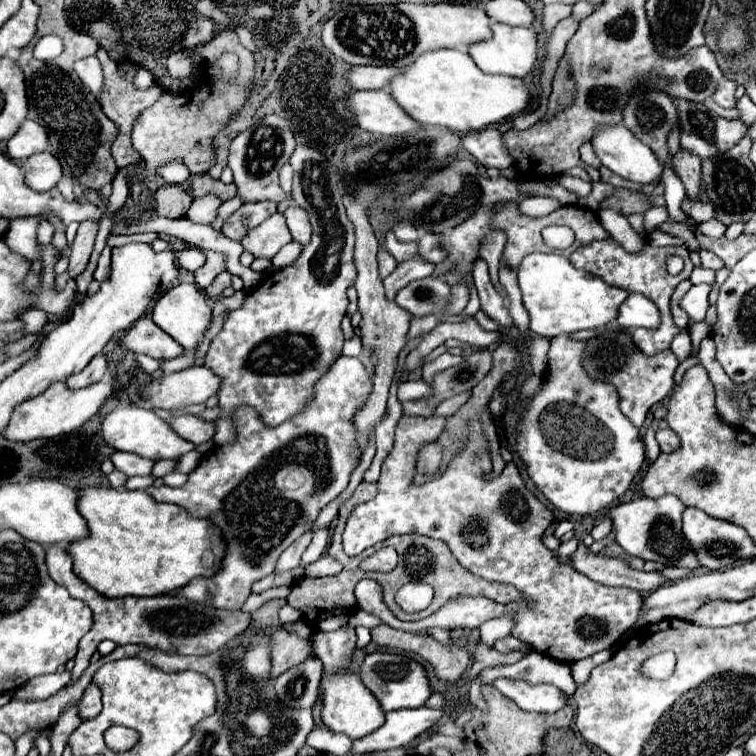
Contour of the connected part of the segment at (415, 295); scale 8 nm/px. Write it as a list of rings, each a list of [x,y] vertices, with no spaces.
[[[438,277],[412,281],[396,293],[396,303],[414,317],[444,315],[450,303],[450,285]]]

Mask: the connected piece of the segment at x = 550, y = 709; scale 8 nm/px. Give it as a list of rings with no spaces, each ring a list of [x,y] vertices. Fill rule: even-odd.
[[[496,679],[492,685],[506,695],[508,699],[516,701],[524,711],[536,711],[536,713],[556,713],[558,709],[564,709],[568,705],[568,697],[564,691],[560,691],[554,685],[528,685],[524,681],[508,681],[508,679]]]

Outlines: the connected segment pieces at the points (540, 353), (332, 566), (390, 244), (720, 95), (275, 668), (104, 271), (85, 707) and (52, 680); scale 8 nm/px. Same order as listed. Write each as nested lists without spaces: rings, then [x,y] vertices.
[[[544,337],[534,339],[532,345],[530,345],[530,365],[532,365],[532,371],[540,377],[544,377],[544,373],[546,373],[548,347],[550,347],[550,341],[544,339]]]
[[[324,553],[318,561],[314,561],[312,565],[308,565],[304,569],[304,575],[308,575],[308,577],[326,577],[326,575],[340,573],[340,569],[342,569],[342,565],[338,561],[334,561],[328,553]]]
[[[386,233],[386,249],[396,261],[406,261],[418,253],[418,243],[414,241],[404,243],[404,241],[398,241],[394,233]]]
[[[724,81],[718,91],[712,95],[712,99],[720,105],[720,107],[734,107],[736,105],[736,97],[734,97],[734,89],[736,89],[736,83],[734,81]]]
[[[276,631],[272,635],[272,677],[278,677],[288,667],[302,663],[308,659],[310,653],[310,639],[298,637],[296,633]]]
[[[104,247],[102,255],[98,259],[98,267],[94,271],[94,279],[96,281],[104,281],[106,275],[108,275],[108,271],[110,271],[110,247]]]
[[[94,683],[84,691],[82,701],[80,701],[82,719],[92,719],[92,717],[96,717],[102,711],[102,699],[100,697],[102,697],[102,691]]]
[[[56,671],[56,673],[50,673],[50,675],[38,675],[38,677],[30,679],[24,687],[20,687],[14,693],[14,699],[18,699],[18,701],[48,699],[50,695],[58,693],[68,683],[70,683],[70,673],[68,671]]]

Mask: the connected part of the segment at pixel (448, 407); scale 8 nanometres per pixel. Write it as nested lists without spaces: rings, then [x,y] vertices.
[[[469,390],[443,401],[437,406],[434,416],[449,417],[454,415],[460,409],[460,407],[468,401],[470,396],[471,391]]]

